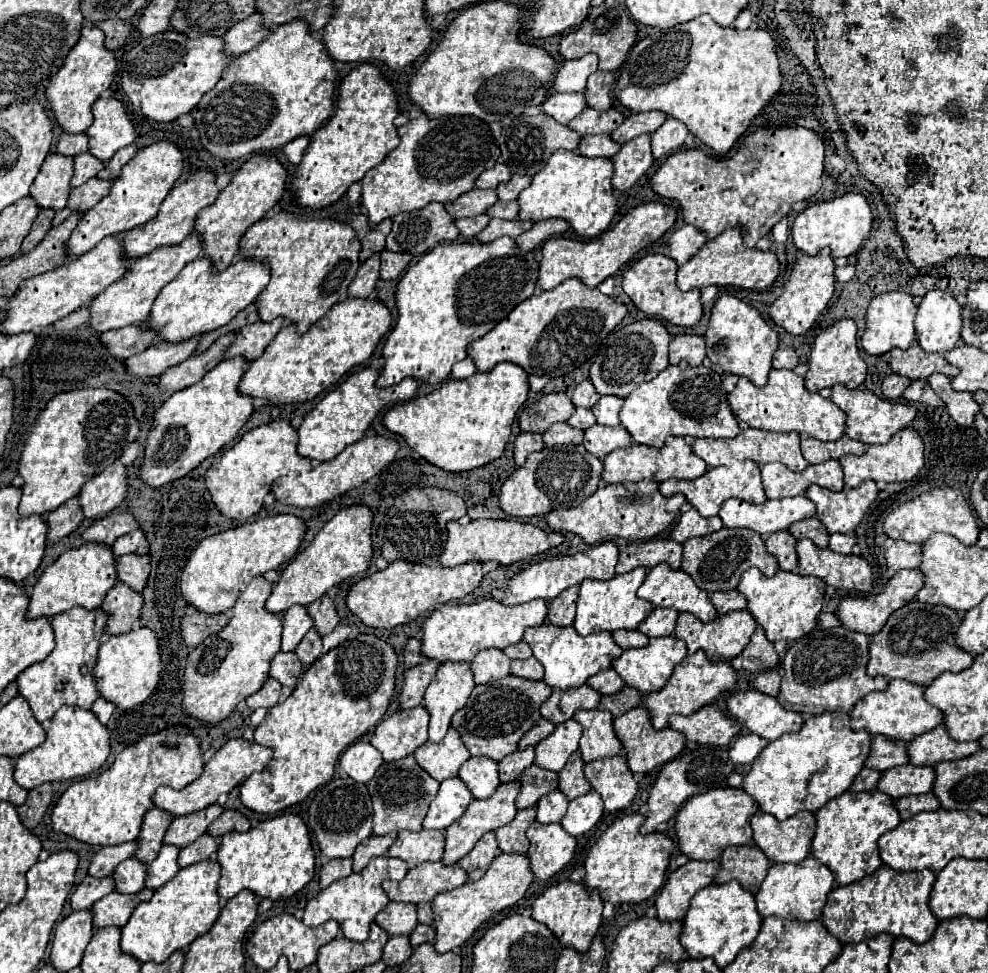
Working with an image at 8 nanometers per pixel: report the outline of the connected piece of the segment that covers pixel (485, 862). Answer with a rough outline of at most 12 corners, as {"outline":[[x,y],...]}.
{"outline":[[490,831],[458,865],[472,881],[488,871],[500,849]]}

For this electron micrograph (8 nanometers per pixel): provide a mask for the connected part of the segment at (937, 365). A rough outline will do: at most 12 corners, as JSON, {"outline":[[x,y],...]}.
{"outline":[[918,343],[892,349],[894,373],[926,379],[936,371],[952,379],[960,369]]}

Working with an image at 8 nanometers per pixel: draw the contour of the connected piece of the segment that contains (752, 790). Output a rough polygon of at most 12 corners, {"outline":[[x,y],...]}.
{"outline":[[848,713],[810,717],[742,789],[784,821],[850,789],[872,747]]}

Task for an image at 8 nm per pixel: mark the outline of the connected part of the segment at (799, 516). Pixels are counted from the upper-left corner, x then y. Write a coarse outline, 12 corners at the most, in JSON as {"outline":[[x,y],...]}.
{"outline":[[804,495],[762,505],[728,499],[718,515],[730,529],[760,535],[814,517]]}

